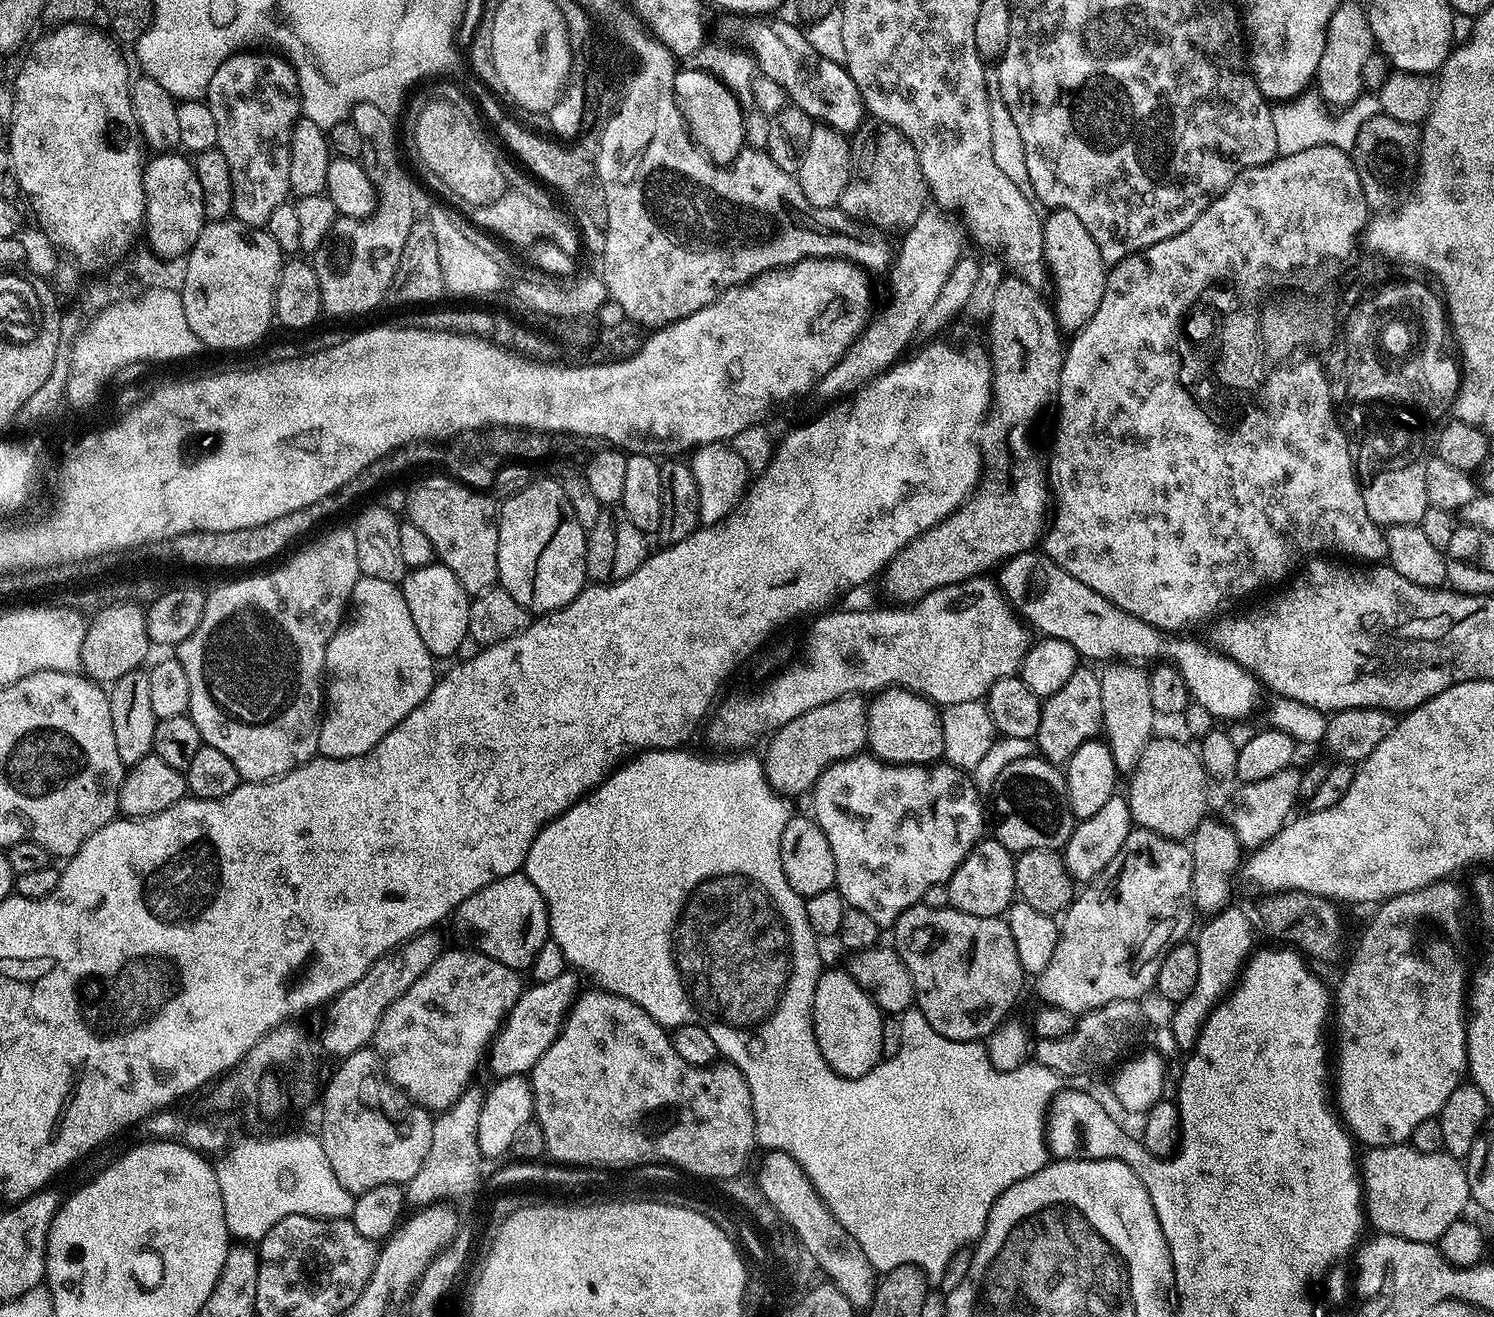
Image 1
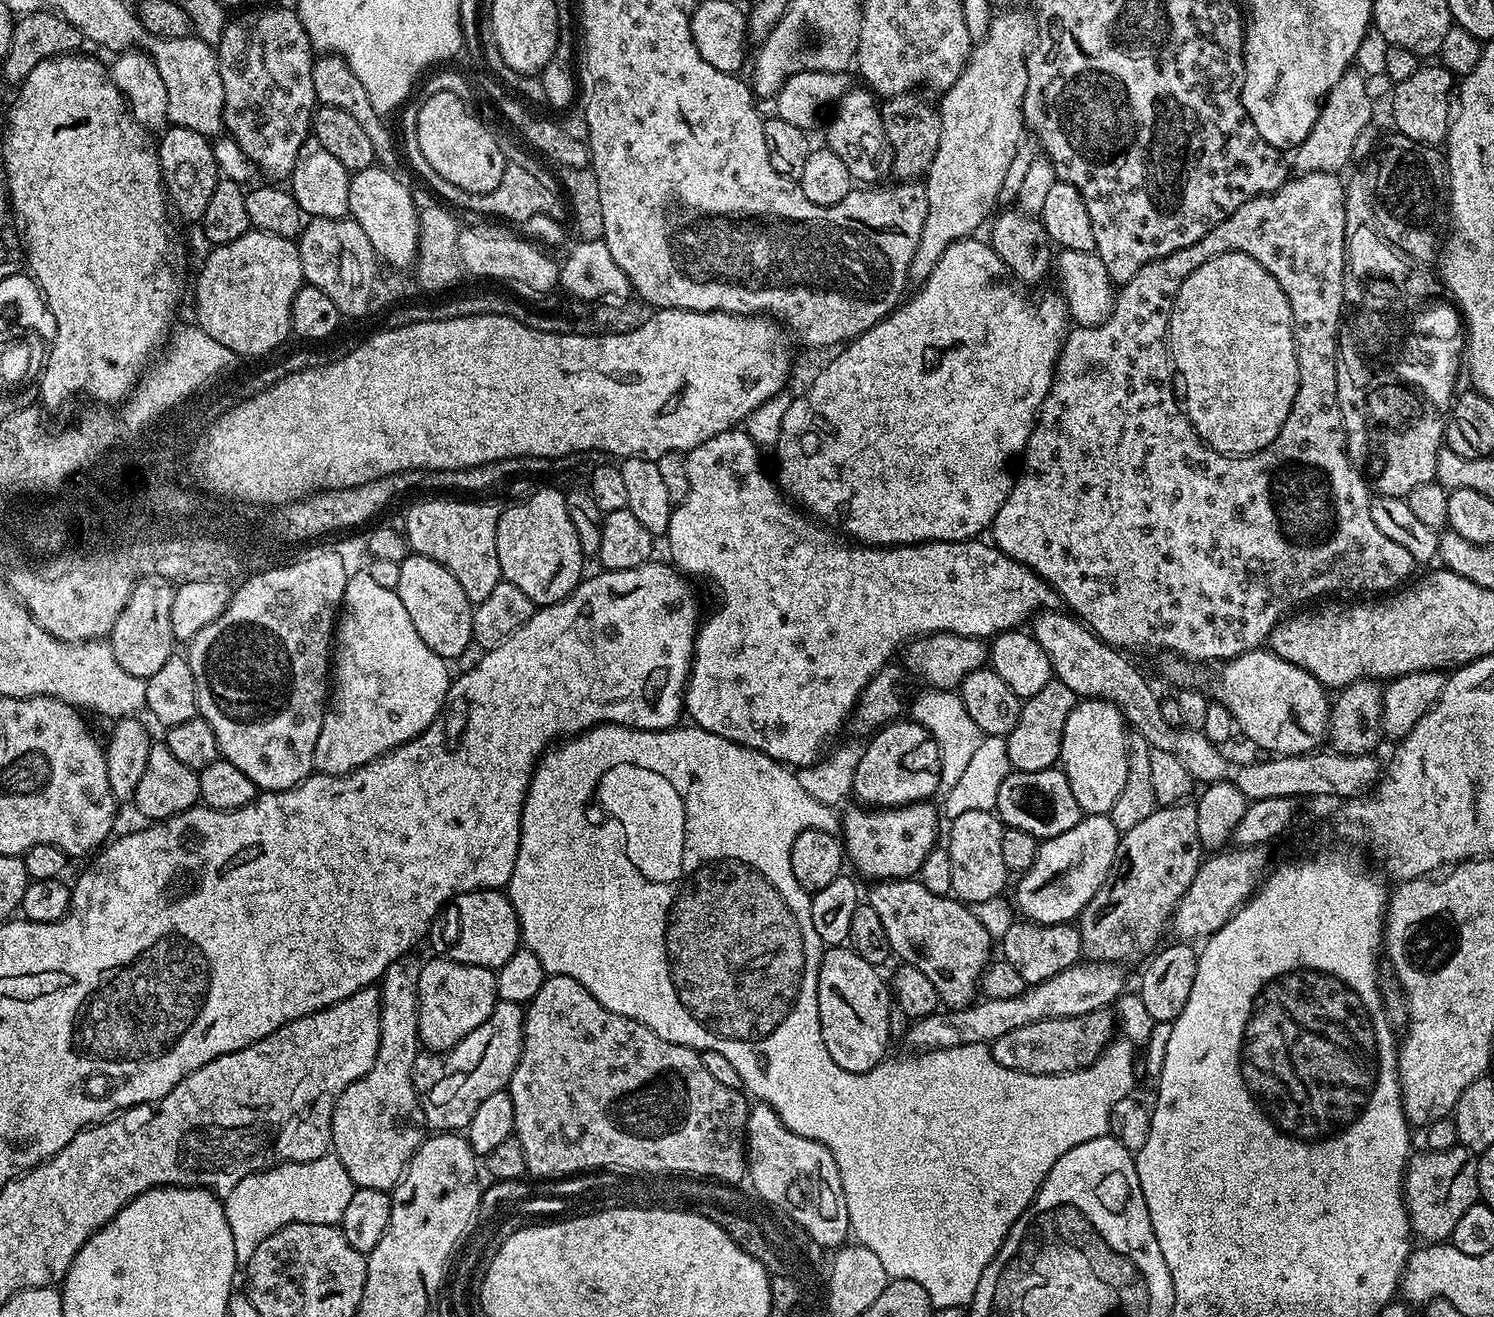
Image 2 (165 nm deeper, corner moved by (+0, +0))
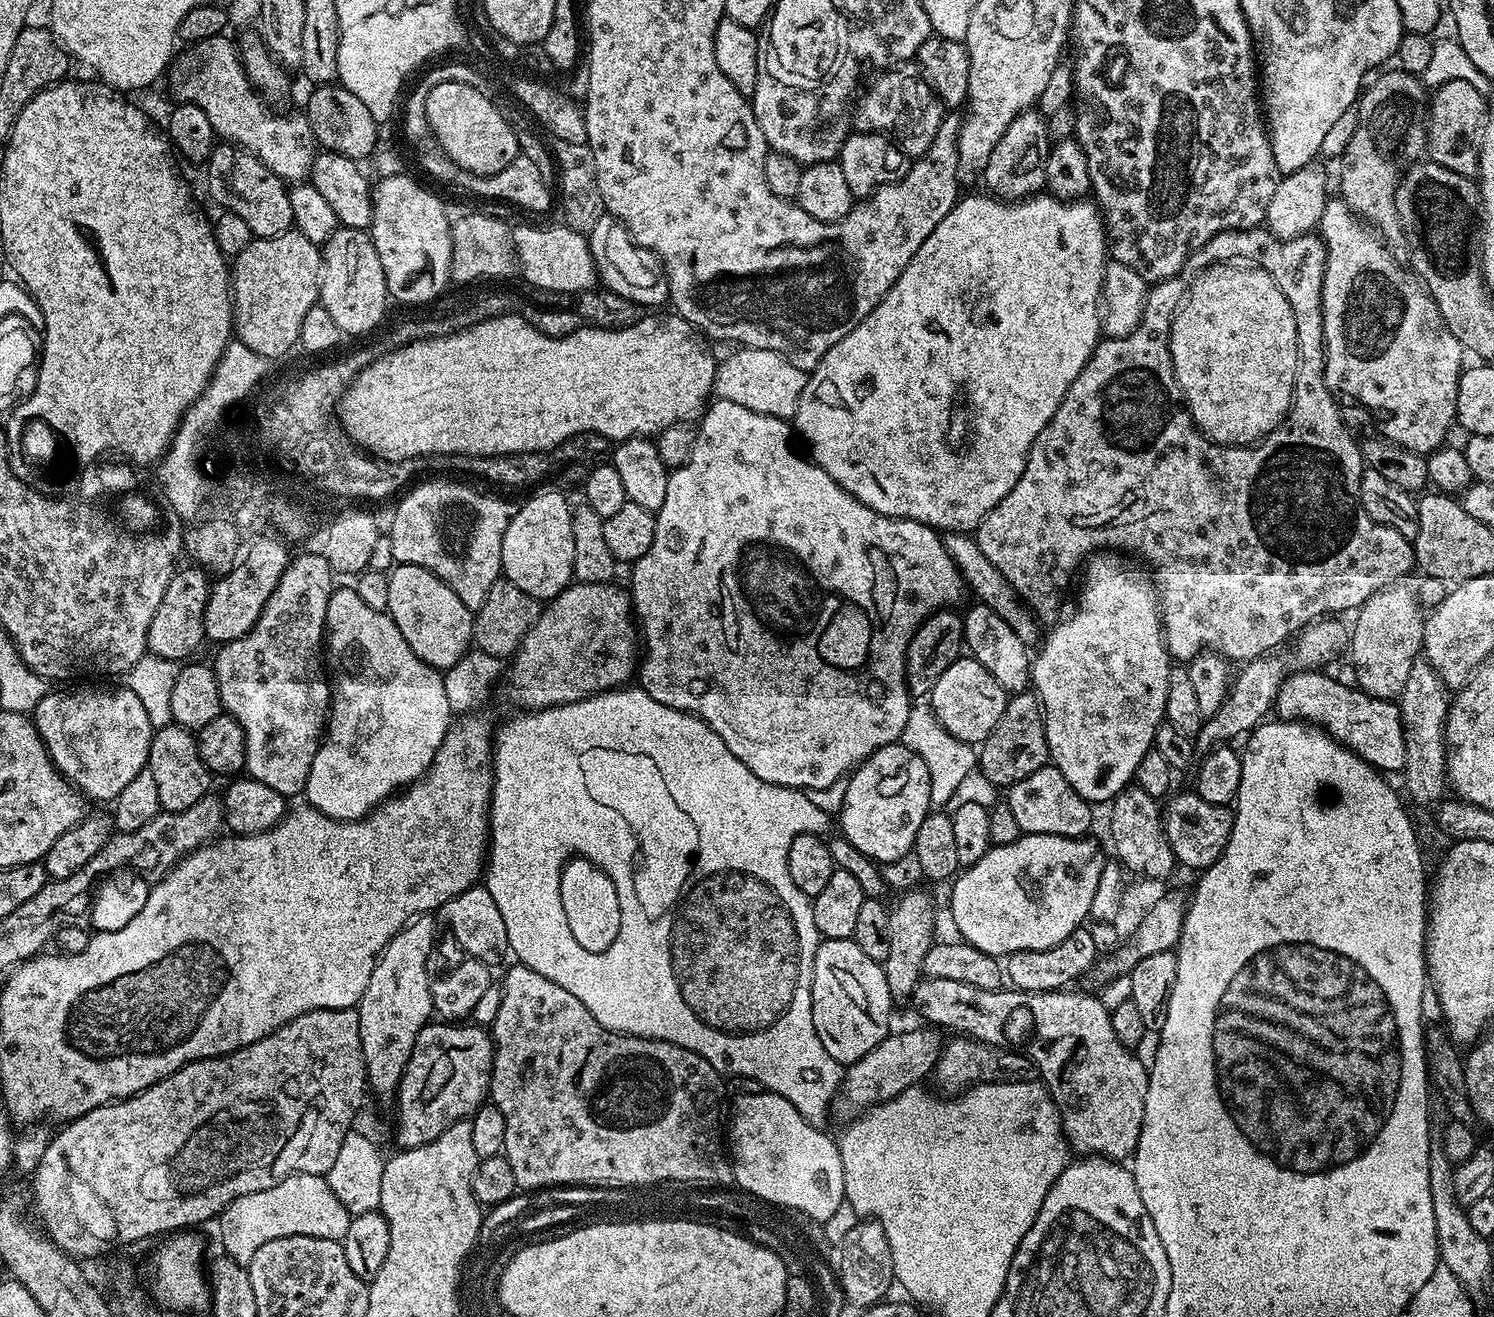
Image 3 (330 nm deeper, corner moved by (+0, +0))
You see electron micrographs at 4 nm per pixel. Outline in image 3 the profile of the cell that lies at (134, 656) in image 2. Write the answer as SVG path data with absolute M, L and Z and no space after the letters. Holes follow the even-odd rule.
M181 567L177 571L170 586L166 586L166 594L162 594L162 603L158 605L158 610L154 610L154 622L150 622L148 631L148 652L158 658L184 662L195 657L192 655L195 654L196 647L202 642L205 643L204 611L210 591L210 580L204 568L191 567Z

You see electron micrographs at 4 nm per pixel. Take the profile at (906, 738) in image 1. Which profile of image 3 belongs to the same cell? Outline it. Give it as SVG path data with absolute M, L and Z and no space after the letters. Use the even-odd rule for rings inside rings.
M888 744L869 756L847 777L847 782L846 798L838 813L839 831L877 865L905 859L913 851L918 826L933 807L926 762L904 744Z

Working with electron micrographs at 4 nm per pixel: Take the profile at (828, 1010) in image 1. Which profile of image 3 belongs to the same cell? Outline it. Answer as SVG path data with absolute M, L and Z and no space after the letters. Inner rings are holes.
M821 939L818 950L814 954L814 978L812 979L812 1013L814 1014L814 1030L818 1034L822 1046L826 1046L829 1060L837 1060L842 1066L858 1062L874 1046L878 1046L890 1035L888 1023L892 1020L894 1005L890 989L886 984L886 974L881 961L869 958L855 940Z

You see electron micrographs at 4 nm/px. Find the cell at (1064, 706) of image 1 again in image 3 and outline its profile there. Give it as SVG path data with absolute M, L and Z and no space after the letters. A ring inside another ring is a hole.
M1035 691L1017 692L1011 697L994 730L978 748L978 770L997 786L1011 786L1049 763L1044 710Z

